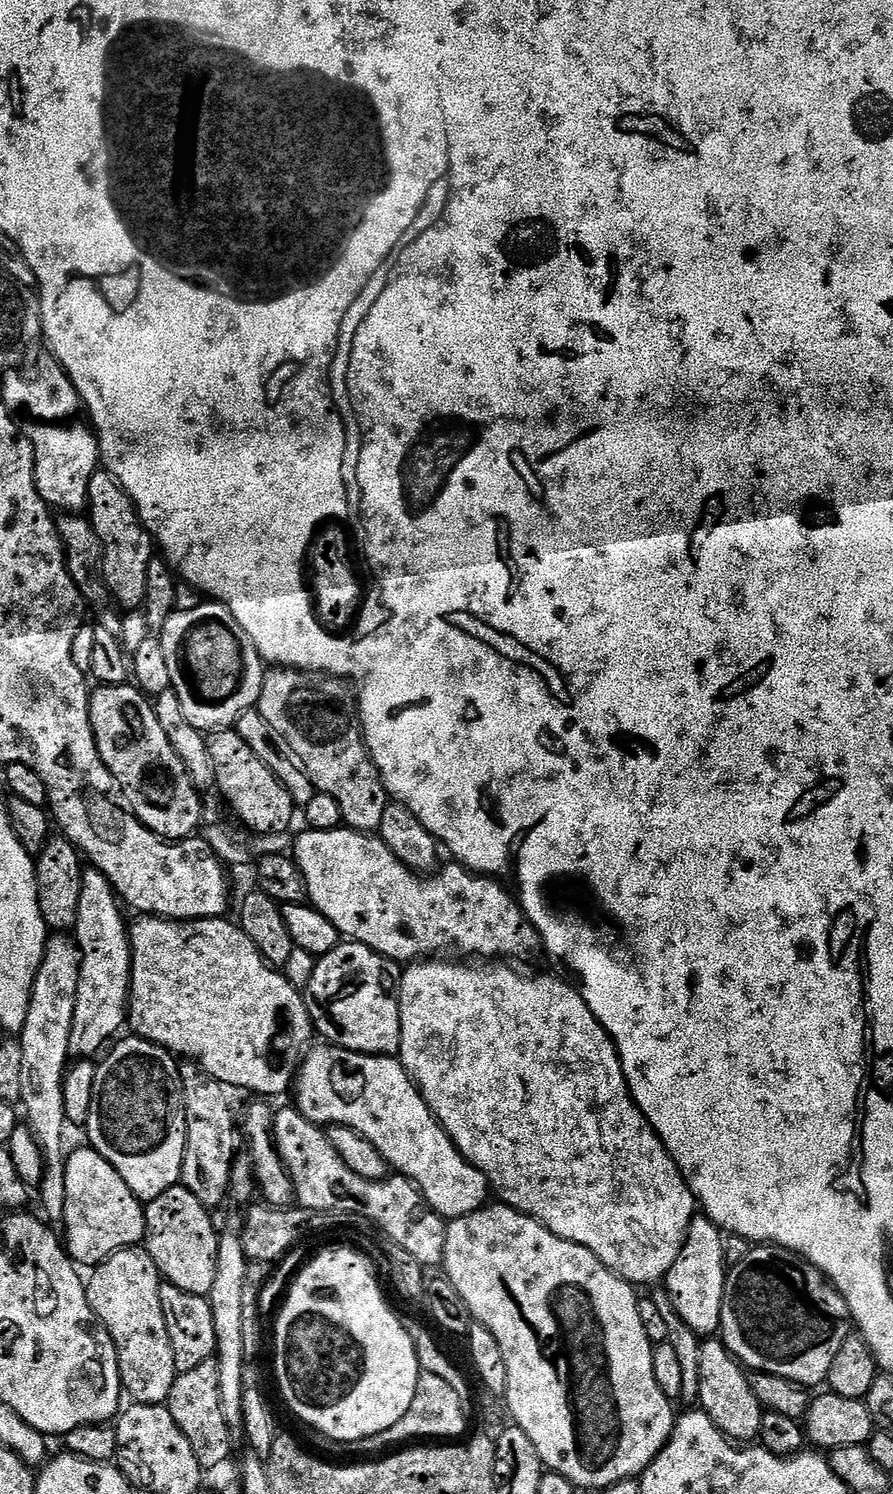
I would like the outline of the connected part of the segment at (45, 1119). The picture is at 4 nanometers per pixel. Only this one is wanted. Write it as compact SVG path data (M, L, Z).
M68 934L49 935L44 944L44 957L36 971L34 986L30 994L30 1006L26 1010L26 1022L18 1033L18 1043L21 1050L22 1078L21 1096L18 1104L28 1115L26 1127L38 1142L40 1153L44 1156L44 1177L39 1182L40 1204L44 1207L43 1215L49 1221L63 1221L64 1195L66 1194L66 1178L64 1177L64 1162L66 1159L64 1148L64 1073L70 1062L68 1042L70 1026L74 1022L74 1002L78 998L78 978L80 977L80 948L75 939Z

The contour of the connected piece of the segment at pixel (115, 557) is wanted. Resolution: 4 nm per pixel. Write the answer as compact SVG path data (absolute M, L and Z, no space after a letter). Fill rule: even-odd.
M97 470L88 487L87 515L103 545L102 579L114 597L115 603L124 610L136 610L144 603L148 589L148 567L154 559L154 541L149 536L132 499L124 493L124 487L111 472Z

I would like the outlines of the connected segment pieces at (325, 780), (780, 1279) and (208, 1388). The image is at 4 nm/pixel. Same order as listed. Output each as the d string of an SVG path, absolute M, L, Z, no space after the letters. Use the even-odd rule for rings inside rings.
M273 667L264 673L264 685L262 686L262 694L260 695L260 703L258 711L262 714L262 718L266 718L266 722L270 722L270 727L278 733L278 738L282 738L282 742L286 742L286 746L290 746L292 756L304 767L304 772L310 778L310 782L316 787L317 792L326 794L336 804L337 810L340 812L341 821L347 827L353 828L355 832L375 833L382 826L382 814L390 803L390 797L384 790L384 784L380 781L380 772L376 769L372 757L368 754L368 748L364 745L364 734L358 719L358 700L354 695L353 689L349 687L343 679L318 672L302 672L295 668Z
M752 1246L737 1265L727 1269L719 1339L745 1369L774 1374L795 1384L823 1385L842 1342L850 1335L848 1307L828 1277L797 1252L775 1246Z
M215 1359L202 1362L202 1366L194 1366L194 1370L186 1370L177 1375L174 1386L170 1386L170 1394L166 1401L170 1418L174 1418L178 1430L186 1436L186 1442L190 1442L190 1450L194 1450L194 1458L198 1458L201 1469L204 1470L216 1468L228 1460L230 1422L222 1414L217 1378Z

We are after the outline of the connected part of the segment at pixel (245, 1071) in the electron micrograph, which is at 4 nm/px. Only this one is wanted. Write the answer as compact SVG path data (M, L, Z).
M140 914L135 917L137 920L131 921L130 927L128 928L128 946L132 953L132 983L128 985L128 1015L126 1017L127 1027L133 1028L135 1035L142 1040L148 1040L152 1044L156 1044L160 1048L165 1048L173 1057L183 1058L185 1061L197 1064L198 1067L206 1073L210 1078L214 1078L219 1084L227 1086L229 1089L232 1088L245 1088L248 1092L257 1092L257 1097L268 1098L264 1096L280 1096L284 1091L293 1087L296 1074L300 1070L300 1065L309 1051L310 1045L313 1043L312 1036L314 1037L314 1029L312 1027L312 1019L308 1013L308 1007L304 1004L304 998L301 989L290 986L290 982L285 978L283 971L277 970L272 967L271 964L265 962L260 952L250 942L250 938L246 938L246 934L240 929L239 923L233 922L232 924L228 921L228 918L213 918L210 920L165 920L163 916L149 916L147 914Z

